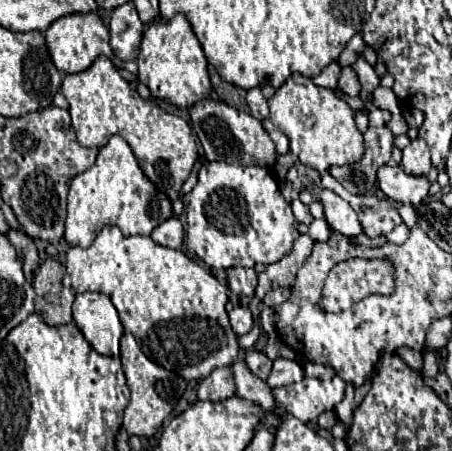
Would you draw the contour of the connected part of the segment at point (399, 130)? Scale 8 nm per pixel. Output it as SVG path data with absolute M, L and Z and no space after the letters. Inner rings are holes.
M394 113L394 115L392 115L392 119L390 119L390 123L388 123L388 129L392 131L392 135L404 135L404 133L408 131L408 125L406 125L402 113Z

